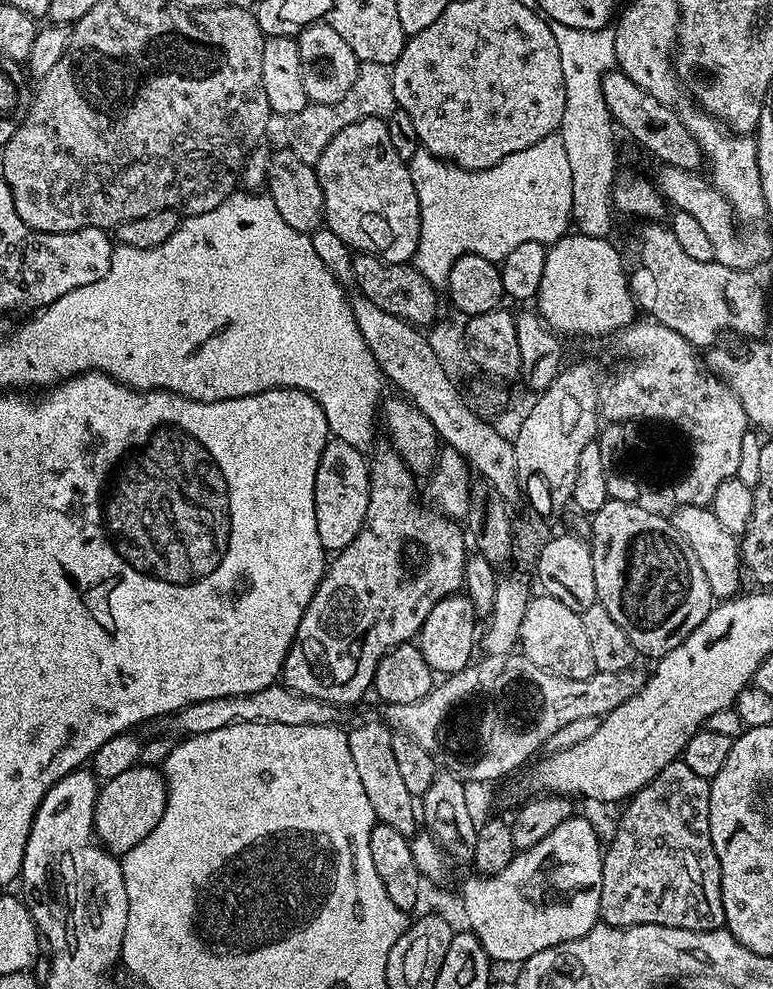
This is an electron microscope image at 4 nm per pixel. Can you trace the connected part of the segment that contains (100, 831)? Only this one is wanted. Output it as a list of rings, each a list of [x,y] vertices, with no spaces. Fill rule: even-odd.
[[[137,766],[118,774],[118,778],[103,781],[94,806],[97,841],[113,856],[123,857],[124,853],[134,850],[154,826],[158,826],[158,818],[162,818],[162,810],[166,810],[167,797],[168,787],[160,768]]]

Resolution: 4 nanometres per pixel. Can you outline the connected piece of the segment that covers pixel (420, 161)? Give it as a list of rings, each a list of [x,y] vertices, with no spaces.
[[[559,134],[542,138],[542,142],[534,142],[534,146],[526,146],[526,150],[518,150],[518,154],[510,154],[506,158],[502,158],[493,168],[487,168],[484,172],[471,172],[465,168],[459,168],[457,164],[439,160],[434,153],[423,150],[416,152],[414,158],[407,161],[407,166],[410,170],[410,178],[414,182],[414,190],[418,194],[418,206],[420,207],[420,241],[416,247],[414,267],[422,274],[422,278],[426,278],[426,282],[430,282],[438,290],[447,285],[454,262],[466,254],[478,254],[486,257],[487,260],[499,262],[506,258],[506,254],[510,254],[510,250],[516,249],[517,246],[522,246],[522,242],[538,242],[545,246],[555,244],[557,240],[561,240],[565,236],[573,223],[571,212],[573,187],[571,186],[569,159],[566,158],[565,147]]]

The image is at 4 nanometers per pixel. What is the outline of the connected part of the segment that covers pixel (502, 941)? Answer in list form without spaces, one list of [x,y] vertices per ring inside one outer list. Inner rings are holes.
[[[574,814],[566,822],[562,822],[538,846],[523,849],[506,870],[493,876],[468,880],[464,884],[464,893],[460,900],[464,903],[464,916],[468,919],[467,927],[482,942],[482,950],[486,950],[489,960],[499,962],[505,960],[513,966],[529,960],[538,950],[546,950],[550,946],[558,946],[562,942],[570,942],[574,938],[582,938],[600,920],[600,895],[602,894],[602,866],[604,853],[602,840],[596,828],[580,814]]]

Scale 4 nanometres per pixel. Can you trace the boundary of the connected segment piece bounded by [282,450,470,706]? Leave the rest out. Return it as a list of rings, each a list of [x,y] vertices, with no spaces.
[[[385,450],[385,452],[377,454],[376,461],[373,459],[369,463],[368,481],[370,482],[370,502],[366,510],[364,528],[358,534],[358,538],[354,538],[354,542],[350,542],[350,546],[346,546],[341,552],[335,553],[331,557],[330,563],[325,567],[324,576],[320,580],[320,585],[316,587],[315,594],[310,598],[310,602],[302,614],[302,622],[298,622],[298,630],[292,639],[292,648],[288,651],[284,659],[282,683],[285,688],[294,690],[303,696],[318,698],[322,702],[337,706],[352,704],[355,700],[362,699],[364,695],[369,695],[380,659],[390,650],[397,648],[399,644],[407,644],[415,641],[419,637],[420,628],[426,622],[430,610],[434,610],[437,602],[447,596],[457,595],[464,588],[464,568],[468,565],[470,555],[470,548],[468,549],[464,545],[464,538],[466,540],[465,529],[457,521],[453,520],[451,516],[445,516],[443,512],[431,506],[425,506],[422,503],[421,497],[418,495],[418,484],[416,488],[416,480],[417,477],[411,469],[404,465],[404,459],[397,452]]]

